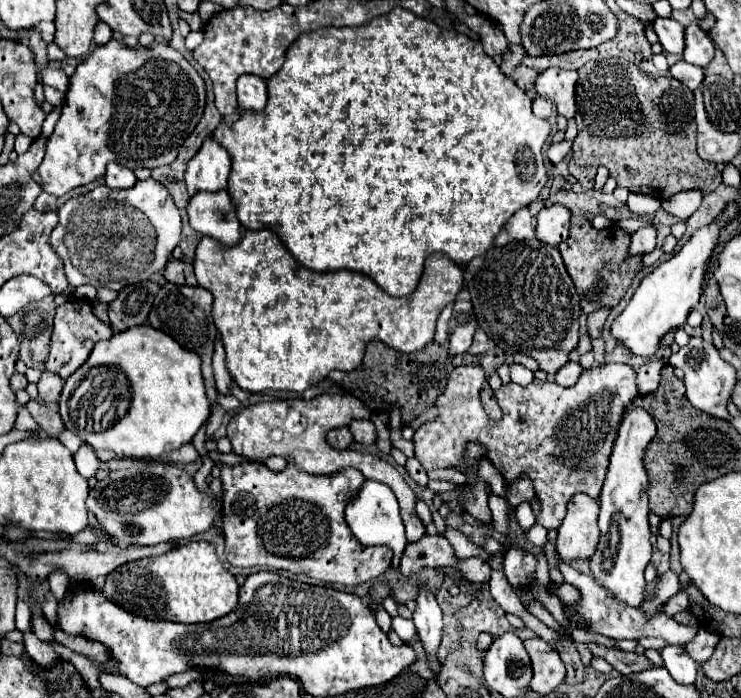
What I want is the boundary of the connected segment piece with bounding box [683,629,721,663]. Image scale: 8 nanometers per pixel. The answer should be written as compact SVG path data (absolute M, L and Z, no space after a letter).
M699 629L699 633L695 635L695 639L689 641L689 643L685 643L683 649L685 649L685 653L687 653L691 659L695 659L695 663L705 663L705 661L711 657L711 653L715 651L719 639L721 639L721 637L719 637L717 633Z

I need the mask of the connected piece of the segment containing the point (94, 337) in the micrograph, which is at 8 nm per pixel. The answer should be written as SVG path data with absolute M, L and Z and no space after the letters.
M71 297L67 303L63 303L55 309L55 325L53 325L51 345L49 345L49 357L45 359L45 371L51 371L51 373L59 375L61 379L67 379L85 363L85 359L89 357L89 353L97 341L109 339L113 335L111 327L93 315L93 307L89 303L91 301L87 301L87 299Z

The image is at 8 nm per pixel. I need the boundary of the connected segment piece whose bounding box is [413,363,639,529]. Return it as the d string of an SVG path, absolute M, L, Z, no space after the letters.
M621 363L599 365L583 371L579 381L569 389L549 381L533 381L527 387L507 383L495 393L503 413L499 421L489 419L481 407L479 391L483 381L485 373L479 365L463 365L449 375L447 389L435 403L439 417L423 423L413 435L415 457L425 469L459 465L469 479L461 489L463 499L459 505L475 519L491 523L491 511L487 507L491 485L477 475L481 461L465 461L467 443L479 443L483 457L497 467L505 483L513 483L521 475L533 481L535 497L541 503L537 523L547 529L557 529L575 493L599 499L625 407L639 395L635 371Z

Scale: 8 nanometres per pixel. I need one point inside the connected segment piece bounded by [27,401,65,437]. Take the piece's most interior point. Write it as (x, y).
(48, 420)

